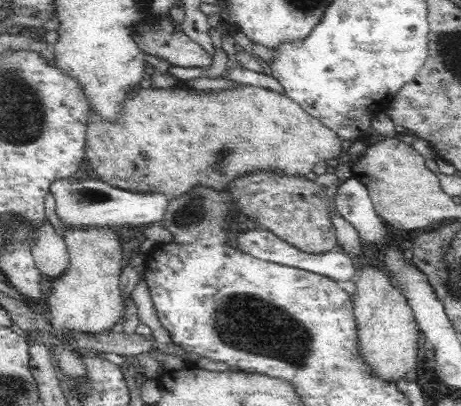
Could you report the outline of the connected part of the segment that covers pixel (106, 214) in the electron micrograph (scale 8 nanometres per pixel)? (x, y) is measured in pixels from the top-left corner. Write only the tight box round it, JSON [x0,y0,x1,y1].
[49,176,168,231]

